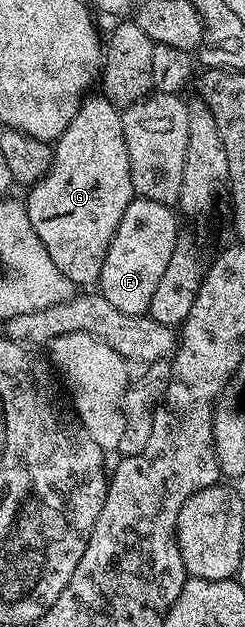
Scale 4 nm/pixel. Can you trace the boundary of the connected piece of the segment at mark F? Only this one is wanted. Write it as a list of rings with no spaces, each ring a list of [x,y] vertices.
[[[138,197],[131,200],[129,209],[125,209],[125,217],[121,217],[121,225],[117,225],[113,241],[109,241],[97,280],[98,294],[103,295],[109,305],[121,309],[121,313],[147,314],[149,301],[153,301],[153,293],[177,245],[175,234],[179,231],[179,223],[174,214],[176,212],[170,207]]]

